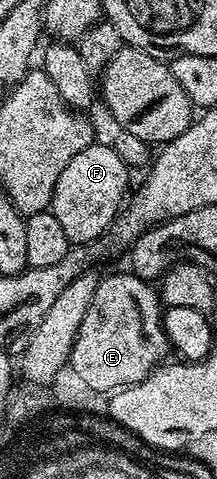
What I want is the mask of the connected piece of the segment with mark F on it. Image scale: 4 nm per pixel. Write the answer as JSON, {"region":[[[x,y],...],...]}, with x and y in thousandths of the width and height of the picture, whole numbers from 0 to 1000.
{"region":[[[470,296],[415,301],[406,309],[373,313],[373,322],[336,328],[318,347],[281,355],[281,372],[263,372],[263,388],[244,388],[226,438],[263,455],[263,463],[281,463],[332,509],[452,501],[465,486],[507,476],[558,443],[548,415],[590,407],[585,365],[590,347],[558,338],[558,330],[539,330],[530,307]]]}

